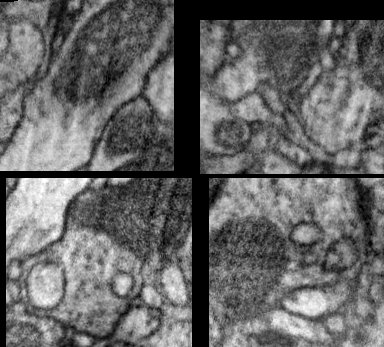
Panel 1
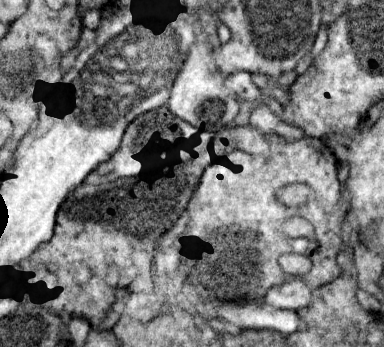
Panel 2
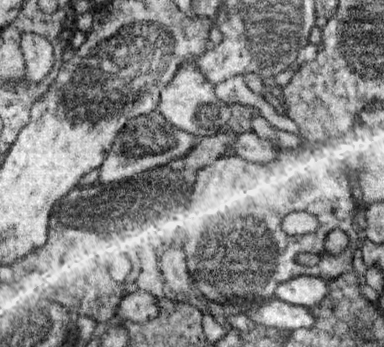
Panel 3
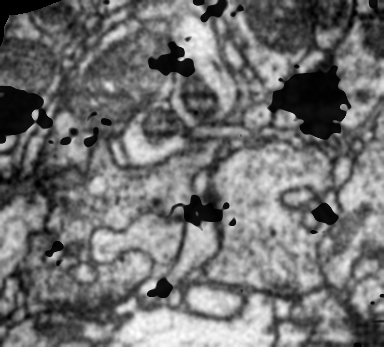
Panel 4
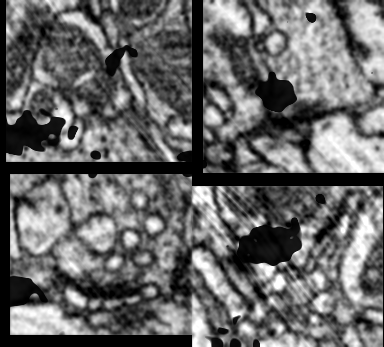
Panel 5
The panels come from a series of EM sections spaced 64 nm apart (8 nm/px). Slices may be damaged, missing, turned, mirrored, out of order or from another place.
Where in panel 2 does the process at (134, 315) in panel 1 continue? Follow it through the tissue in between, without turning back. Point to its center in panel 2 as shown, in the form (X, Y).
(142, 305)

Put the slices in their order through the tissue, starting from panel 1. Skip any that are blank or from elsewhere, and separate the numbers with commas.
1, 3, 2, 4, 5

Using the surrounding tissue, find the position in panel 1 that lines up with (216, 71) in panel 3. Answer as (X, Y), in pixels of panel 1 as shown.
(234, 87)

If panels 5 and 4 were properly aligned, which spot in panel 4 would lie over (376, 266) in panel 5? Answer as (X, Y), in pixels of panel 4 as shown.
(195, 84)

